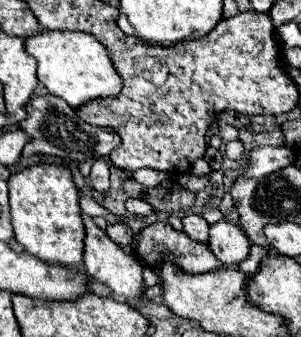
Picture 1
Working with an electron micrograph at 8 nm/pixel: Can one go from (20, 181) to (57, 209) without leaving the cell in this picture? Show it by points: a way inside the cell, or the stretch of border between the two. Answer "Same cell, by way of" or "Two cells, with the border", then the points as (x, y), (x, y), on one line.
Same cell, by way of (38, 195), (56, 210)

